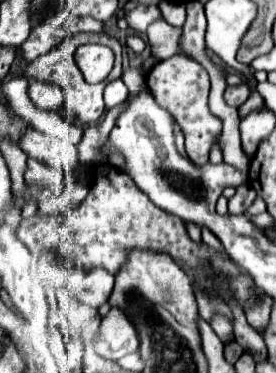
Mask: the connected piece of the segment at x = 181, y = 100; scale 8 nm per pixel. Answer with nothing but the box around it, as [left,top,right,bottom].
[147,55,221,165]

